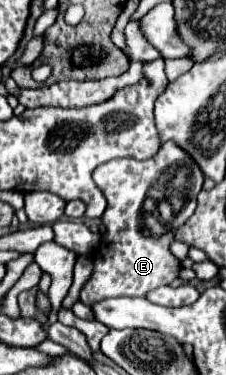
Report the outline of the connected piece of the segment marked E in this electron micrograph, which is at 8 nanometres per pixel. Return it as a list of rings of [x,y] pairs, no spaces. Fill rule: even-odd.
[[[166,141],[160,151],[146,161],[136,161],[132,157],[108,161],[104,165],[98,165],[92,177],[108,201],[108,207],[102,215],[106,233],[102,235],[102,243],[94,251],[94,273],[84,285],[80,299],[86,305],[92,305],[108,297],[146,295],[160,285],[170,285],[180,271],[180,261],[170,253],[170,243],[174,241],[176,227],[184,225],[196,209],[196,195],[200,193],[204,183],[204,173],[200,173],[200,167],[174,141]]]

